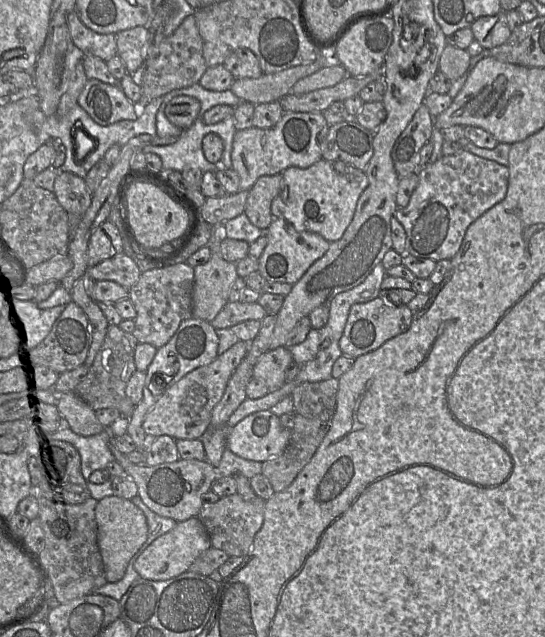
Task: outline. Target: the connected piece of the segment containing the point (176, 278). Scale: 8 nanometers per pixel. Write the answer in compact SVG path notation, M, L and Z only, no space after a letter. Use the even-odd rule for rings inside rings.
M186 262L141 273L138 282L128 291L128 299L133 303L137 313L132 334L139 343L148 343L160 348L171 339L183 321L193 317L193 284L194 267Z

